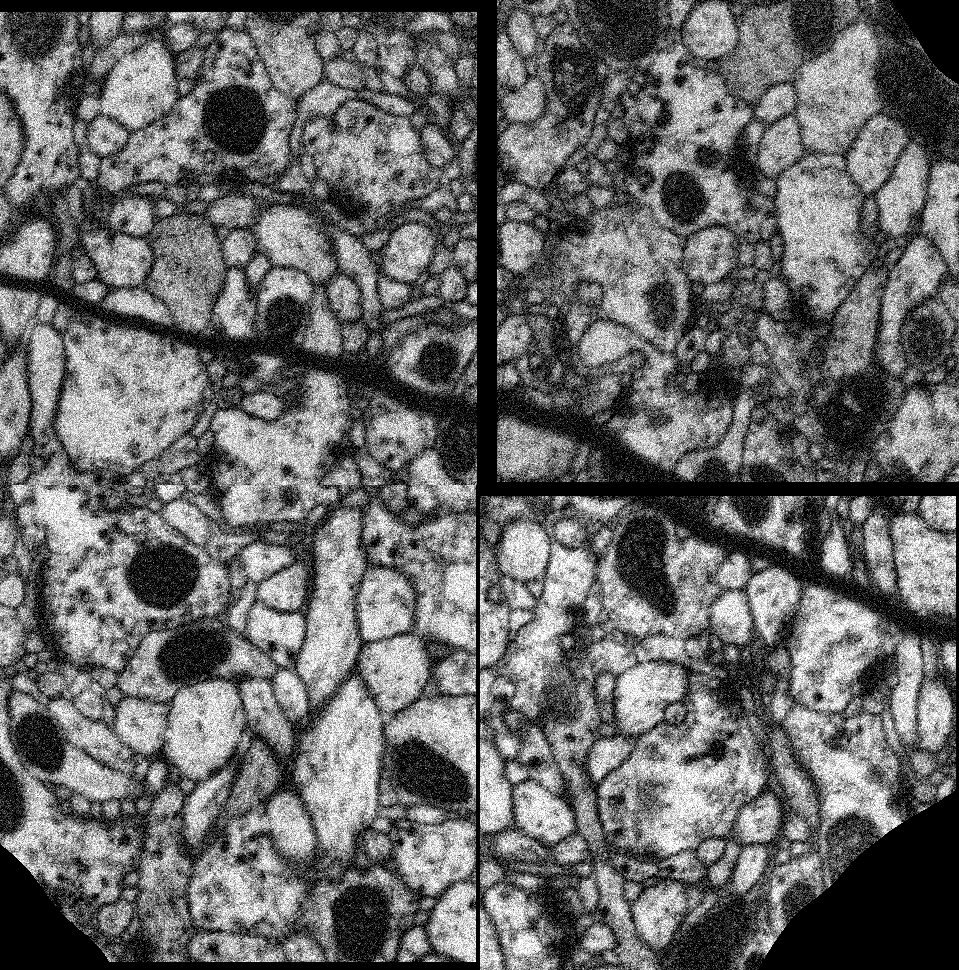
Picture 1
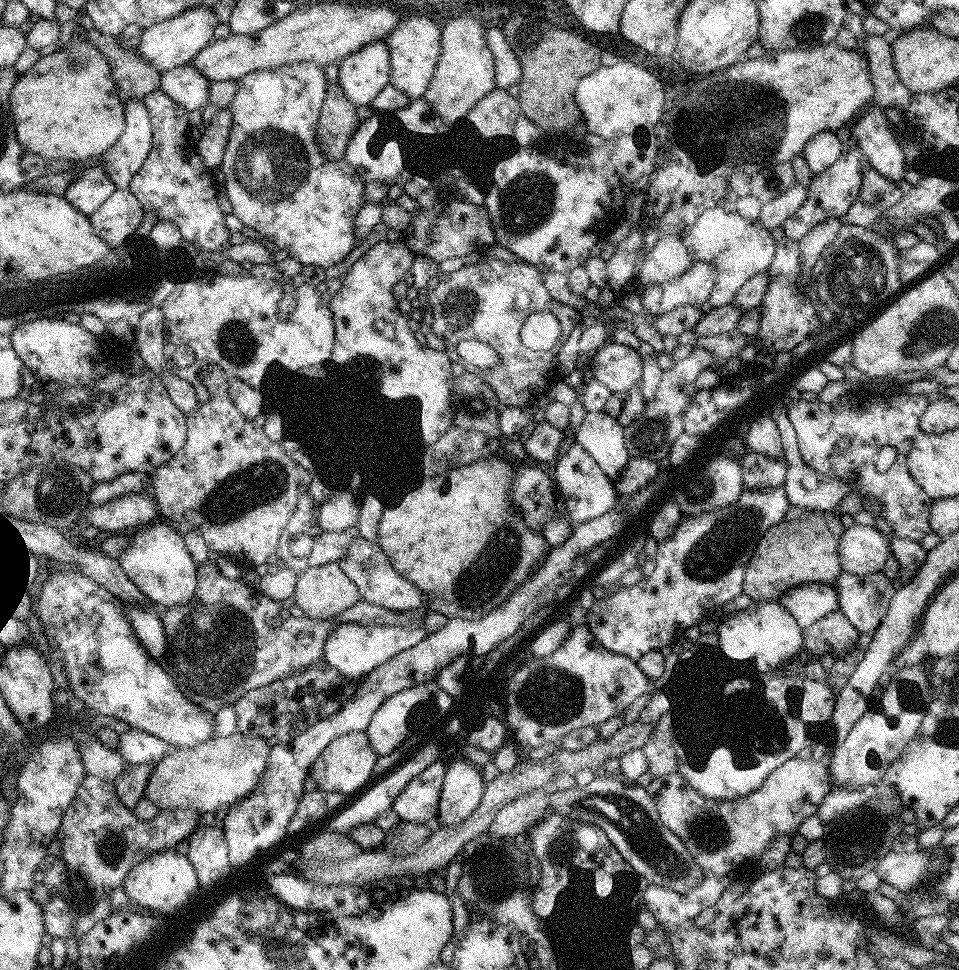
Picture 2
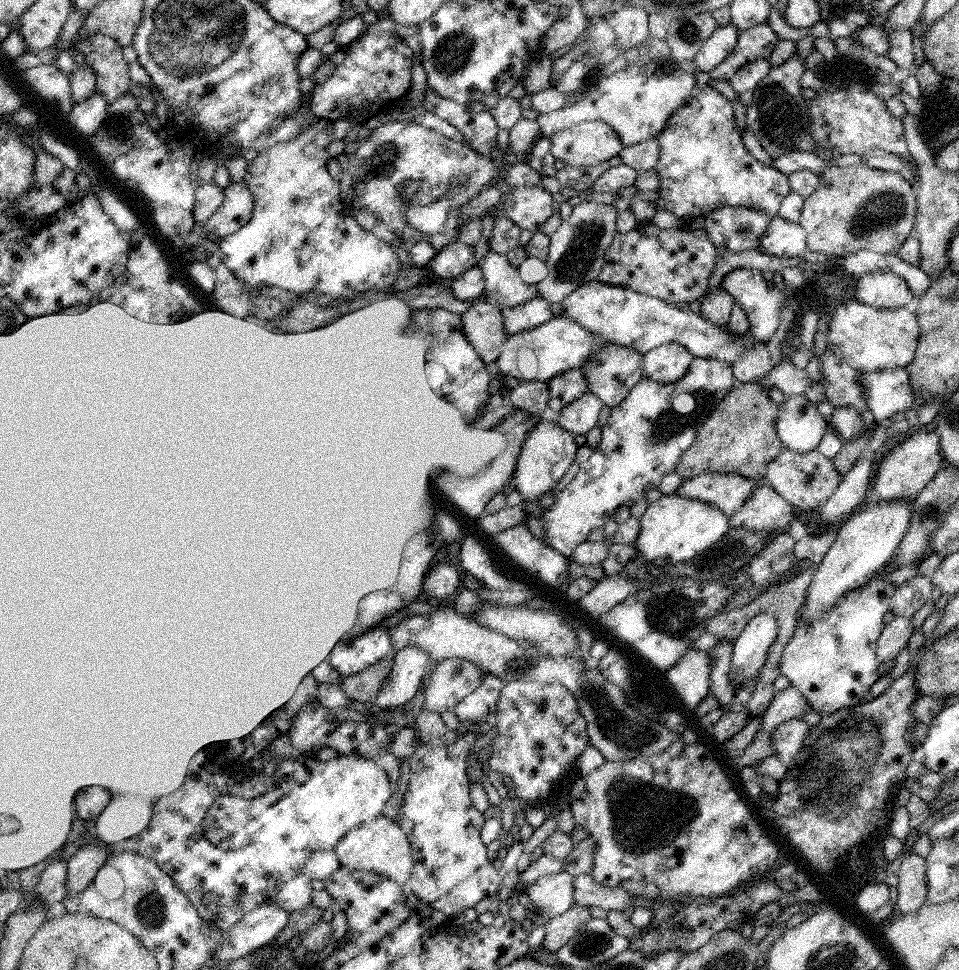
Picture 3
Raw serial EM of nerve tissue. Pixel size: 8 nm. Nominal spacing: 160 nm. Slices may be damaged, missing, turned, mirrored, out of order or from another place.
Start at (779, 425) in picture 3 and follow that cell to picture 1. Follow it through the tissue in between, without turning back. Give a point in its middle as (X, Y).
(134, 216)

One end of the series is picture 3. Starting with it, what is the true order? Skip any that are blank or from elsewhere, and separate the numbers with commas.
3, 2, 1

